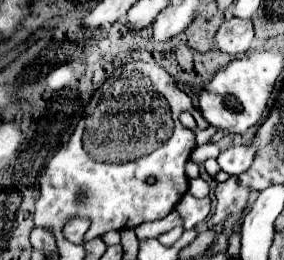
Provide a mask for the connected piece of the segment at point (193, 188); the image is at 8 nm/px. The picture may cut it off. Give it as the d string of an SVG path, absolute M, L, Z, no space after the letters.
M192 178L190 182L188 182L188 192L192 194L192 196L198 196L198 198L202 198L202 196L208 196L208 192L210 192L210 188L208 188L208 182L204 180L204 178Z

